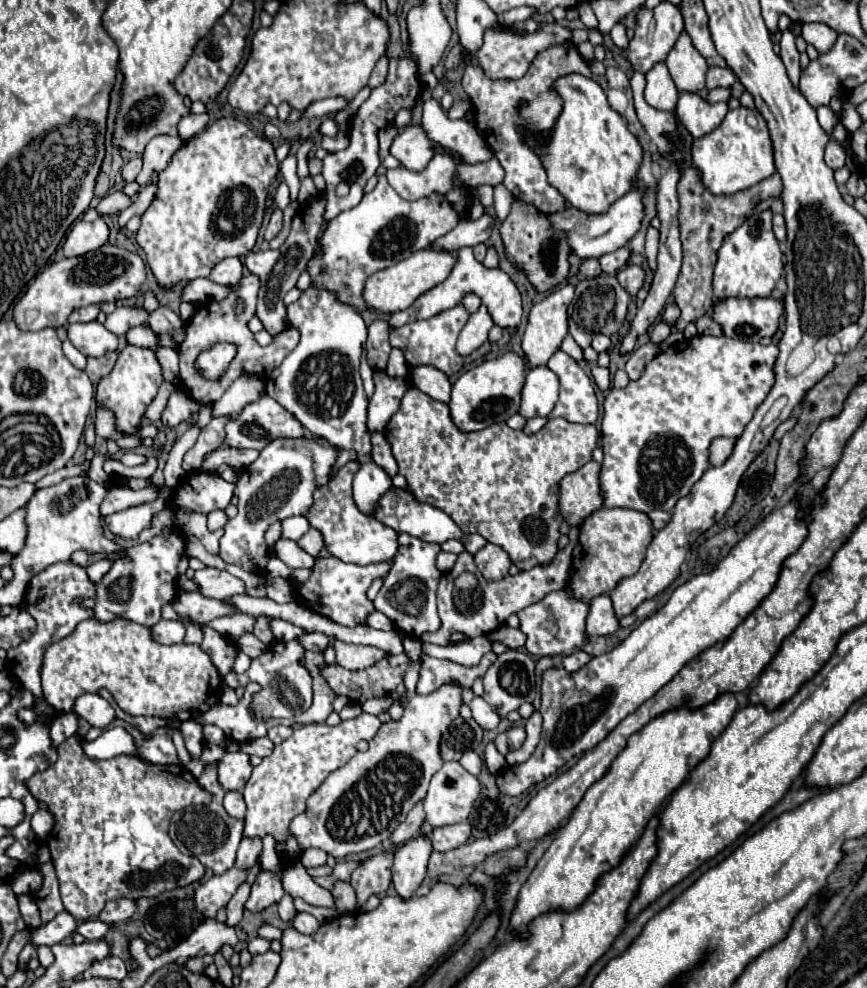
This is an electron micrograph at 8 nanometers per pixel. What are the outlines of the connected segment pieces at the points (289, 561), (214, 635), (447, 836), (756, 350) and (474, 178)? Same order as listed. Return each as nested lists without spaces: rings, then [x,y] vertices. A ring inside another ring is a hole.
[[[281,538],[275,542],[273,546],[273,552],[277,558],[281,558],[291,570],[295,568],[311,568],[315,564],[315,558],[309,556],[297,542],[293,540],[287,540],[287,538]]]
[[[201,626],[201,632],[203,632],[203,642],[199,644],[201,650],[211,656],[219,676],[225,678],[233,670],[233,662],[239,652],[237,644],[231,638],[219,634],[217,630],[213,630],[209,626]]]
[[[459,822],[459,824],[435,828],[433,830],[433,850],[447,852],[453,848],[459,848],[469,840],[469,836],[471,836],[469,822]]]
[[[693,336],[689,340],[683,340],[679,344],[669,346],[665,352],[655,356],[655,360],[651,360],[651,364],[647,364],[647,368],[643,370],[643,376],[639,376],[639,380],[631,380],[625,388],[611,388],[609,394],[605,396],[605,402],[603,402],[603,422],[601,422],[601,446],[603,446],[605,458],[603,458],[601,472],[599,472],[599,484],[601,484],[603,508],[631,508],[631,510],[645,512],[645,514],[649,514],[651,510],[671,512],[675,502],[679,498],[687,496],[691,492],[693,484],[711,466],[709,464],[709,444],[711,444],[711,440],[719,438],[719,436],[739,436],[743,432],[743,428],[749,424],[753,412],[765,400],[765,396],[769,394],[769,390],[775,382],[773,364],[775,364],[777,354],[779,354],[779,350],[777,350],[775,344],[763,346],[763,344],[731,340],[731,338],[725,338],[725,336]]]
[[[495,158],[491,162],[483,162],[483,164],[457,162],[455,176],[467,188],[477,188],[481,184],[489,184],[495,188],[497,184],[503,182],[503,168]]]

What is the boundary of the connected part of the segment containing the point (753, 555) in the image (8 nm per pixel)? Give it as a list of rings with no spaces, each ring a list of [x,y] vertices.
[[[789,500],[781,510],[769,514],[719,562],[719,566],[713,572],[709,572],[707,576],[703,574],[693,576],[689,582],[679,586],[671,594],[669,602],[655,612],[655,616],[643,620],[611,652],[593,656],[577,672],[567,672],[563,666],[545,670],[541,678],[541,708],[539,708],[543,718],[541,742],[537,744],[535,752],[527,762],[505,768],[503,772],[497,774],[497,786],[501,794],[519,796],[529,786],[555,774],[573,756],[577,754],[581,756],[583,752],[595,748],[595,744],[599,744],[599,740],[603,740],[603,736],[607,736],[607,732],[611,732],[611,728],[615,728],[615,724],[619,724],[623,716],[629,716],[631,712],[635,712],[635,708],[639,708],[639,704],[643,704],[643,700],[649,700],[663,684],[667,684],[683,668],[683,664],[687,664],[687,660],[693,660],[695,656],[699,656],[699,652],[703,652],[703,648],[709,648],[711,644],[717,644],[719,640],[731,636],[737,624],[741,624],[743,618],[749,616],[761,604],[761,600],[773,590],[783,560],[793,552],[797,552],[797,548],[803,544],[807,536],[807,522],[797,518],[797,510],[799,510],[797,500]]]

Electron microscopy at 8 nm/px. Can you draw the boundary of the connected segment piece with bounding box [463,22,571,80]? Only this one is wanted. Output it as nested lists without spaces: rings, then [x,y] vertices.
[[[557,22],[541,24],[541,28],[533,34],[531,32],[517,32],[513,28],[487,28],[487,32],[483,34],[483,44],[477,52],[463,50],[463,58],[465,58],[463,64],[465,66],[471,64],[471,66],[481,68],[485,72],[485,76],[491,80],[509,80],[509,78],[517,80],[527,72],[531,60],[539,52],[543,52],[555,44],[571,44],[571,30],[557,24]]]

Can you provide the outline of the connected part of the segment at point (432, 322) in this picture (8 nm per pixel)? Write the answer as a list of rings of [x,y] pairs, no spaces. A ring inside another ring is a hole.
[[[459,304],[455,308],[449,308],[447,312],[439,312],[439,316],[431,316],[427,320],[415,320],[415,322],[409,322],[401,328],[393,328],[391,334],[389,334],[389,342],[393,348],[399,348],[403,350],[405,354],[405,360],[409,366],[417,366],[417,364],[431,364],[431,366],[437,366],[439,370],[443,370],[447,376],[453,376],[459,372],[459,368],[463,364],[469,364],[469,362],[475,362],[477,358],[483,358],[491,348],[489,344],[483,344],[479,346],[475,352],[471,352],[469,356],[461,358],[457,352],[455,352],[455,342],[457,342],[457,336],[461,332],[461,328],[465,326],[469,314],[467,310]]]

